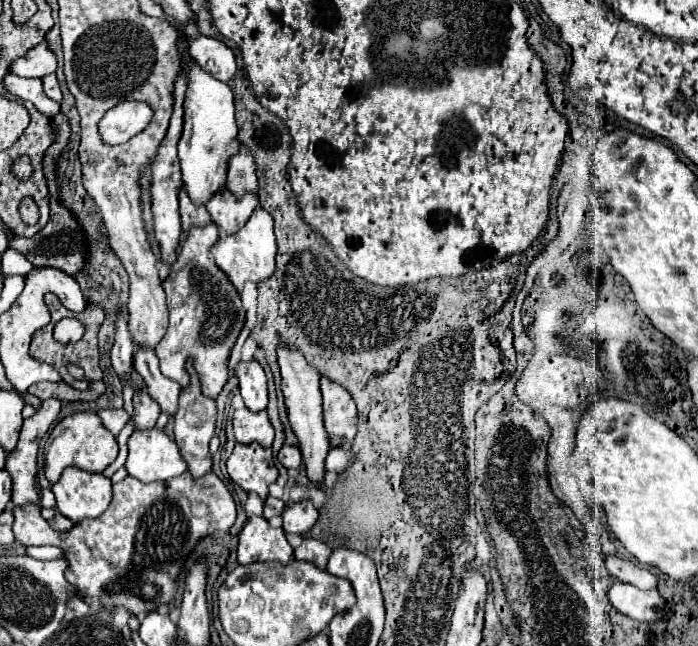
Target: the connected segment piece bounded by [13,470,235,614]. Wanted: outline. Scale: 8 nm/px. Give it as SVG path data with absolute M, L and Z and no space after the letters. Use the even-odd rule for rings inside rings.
M189 470L165 482L143 484L137 478L129 476L123 482L113 484L113 500L107 512L101 514L99 518L75 524L69 532L53 530L41 516L41 506L37 504L15 506L13 512L15 512L13 534L21 544L25 546L53 544L63 548L65 558L69 562L69 570L65 574L69 582L75 584L83 596L97 596L99 602L105 604L107 608L125 606L129 614L141 614L155 610L159 604L169 604L177 592L177 574L185 564L187 556L191 554L193 546L197 544L197 540L213 532L227 532L235 522L235 502L225 484L213 472L207 472L201 478L193 478ZM201 504L205 506L205 510L199 516L197 514L199 510L195 508Z

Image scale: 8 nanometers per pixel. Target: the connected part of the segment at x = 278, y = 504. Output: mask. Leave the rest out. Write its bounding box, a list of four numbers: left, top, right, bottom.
[263,496,285,520]

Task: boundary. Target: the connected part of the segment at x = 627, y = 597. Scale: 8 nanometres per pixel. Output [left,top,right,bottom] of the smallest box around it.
[609,580,665,622]

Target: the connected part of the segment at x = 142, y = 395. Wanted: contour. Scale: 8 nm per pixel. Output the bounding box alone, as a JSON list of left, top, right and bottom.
[133,390,161,430]

